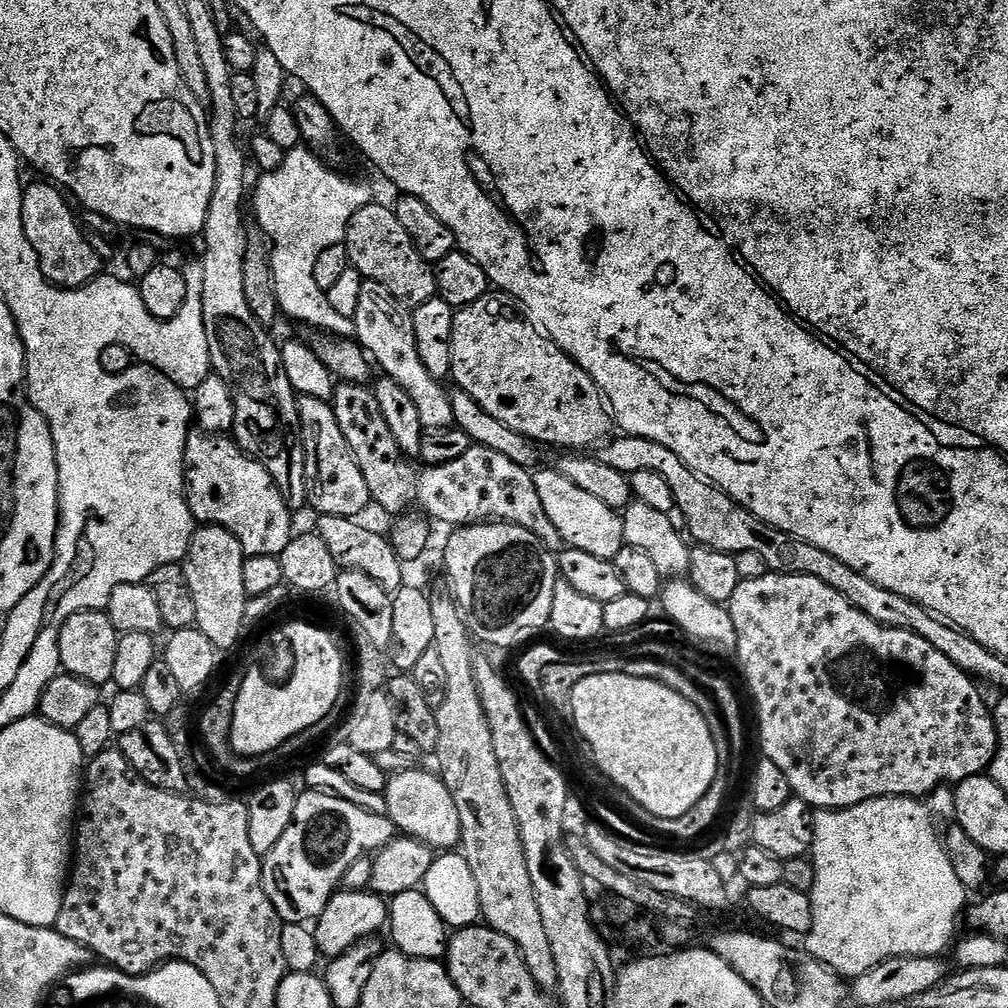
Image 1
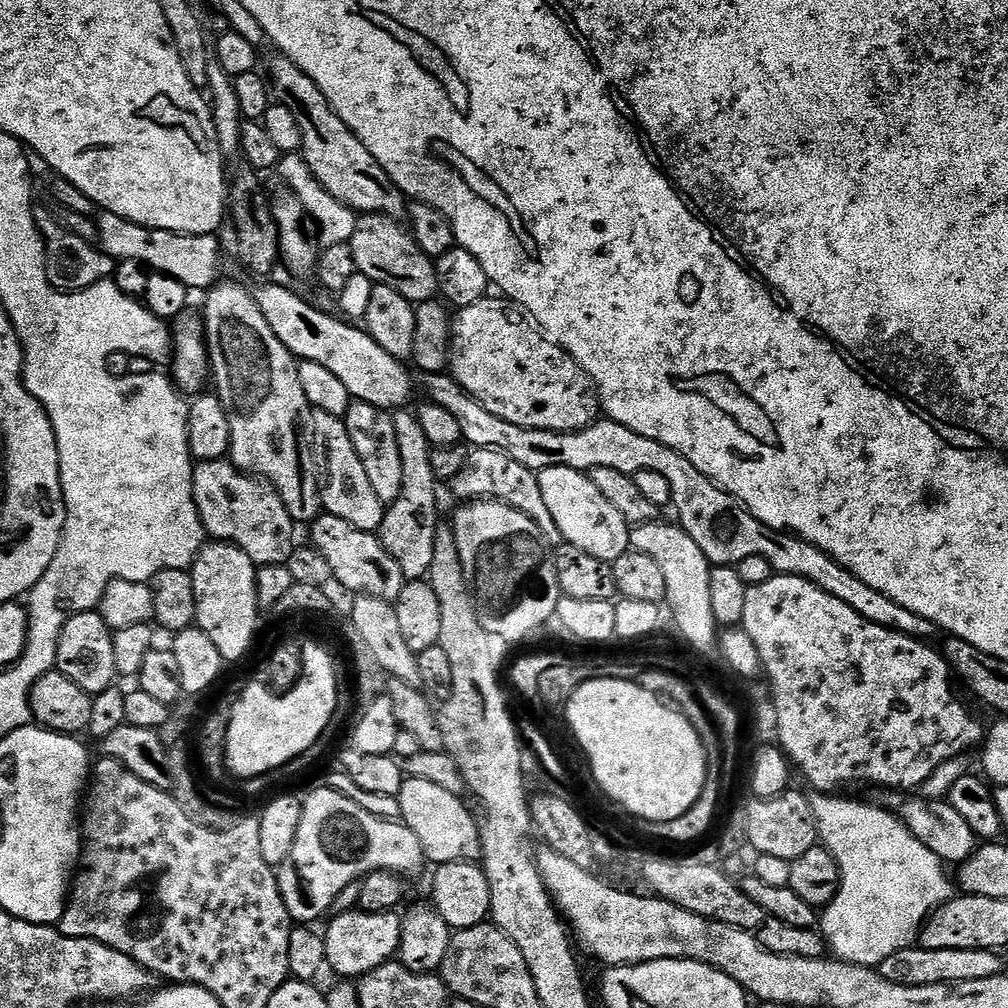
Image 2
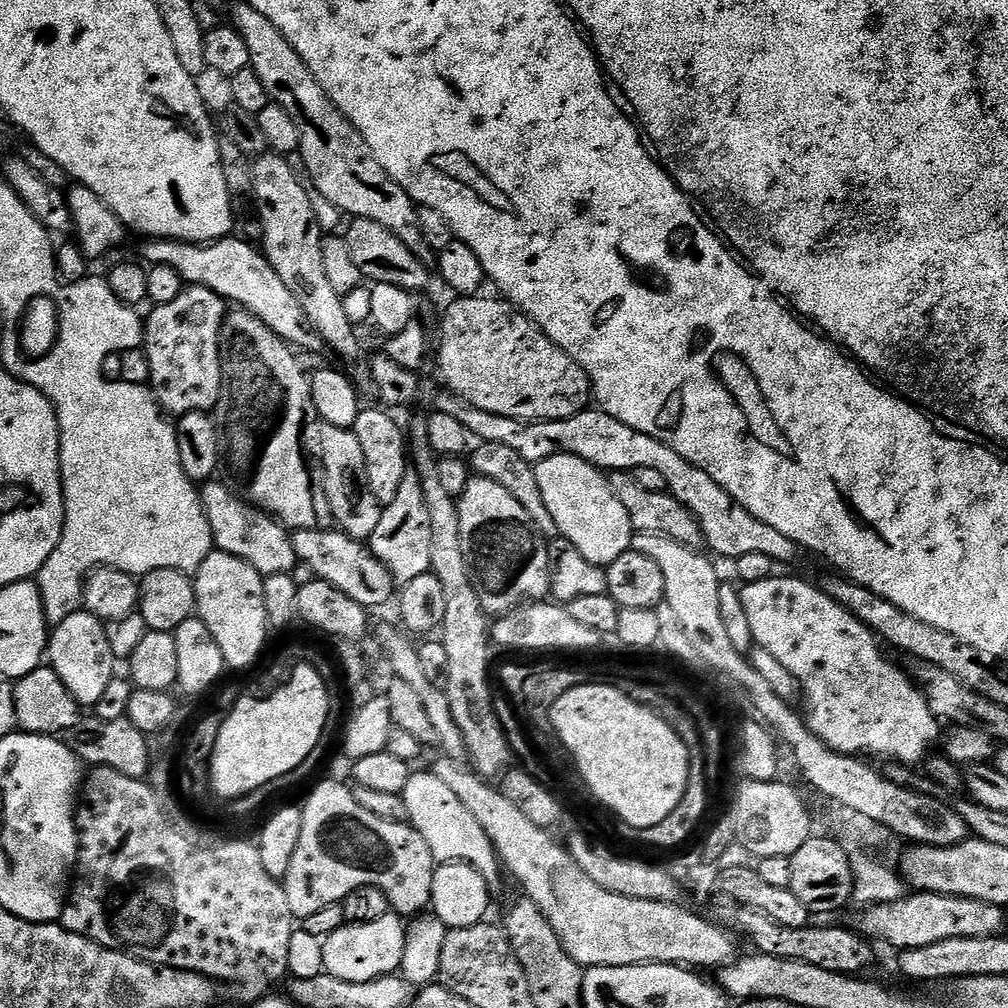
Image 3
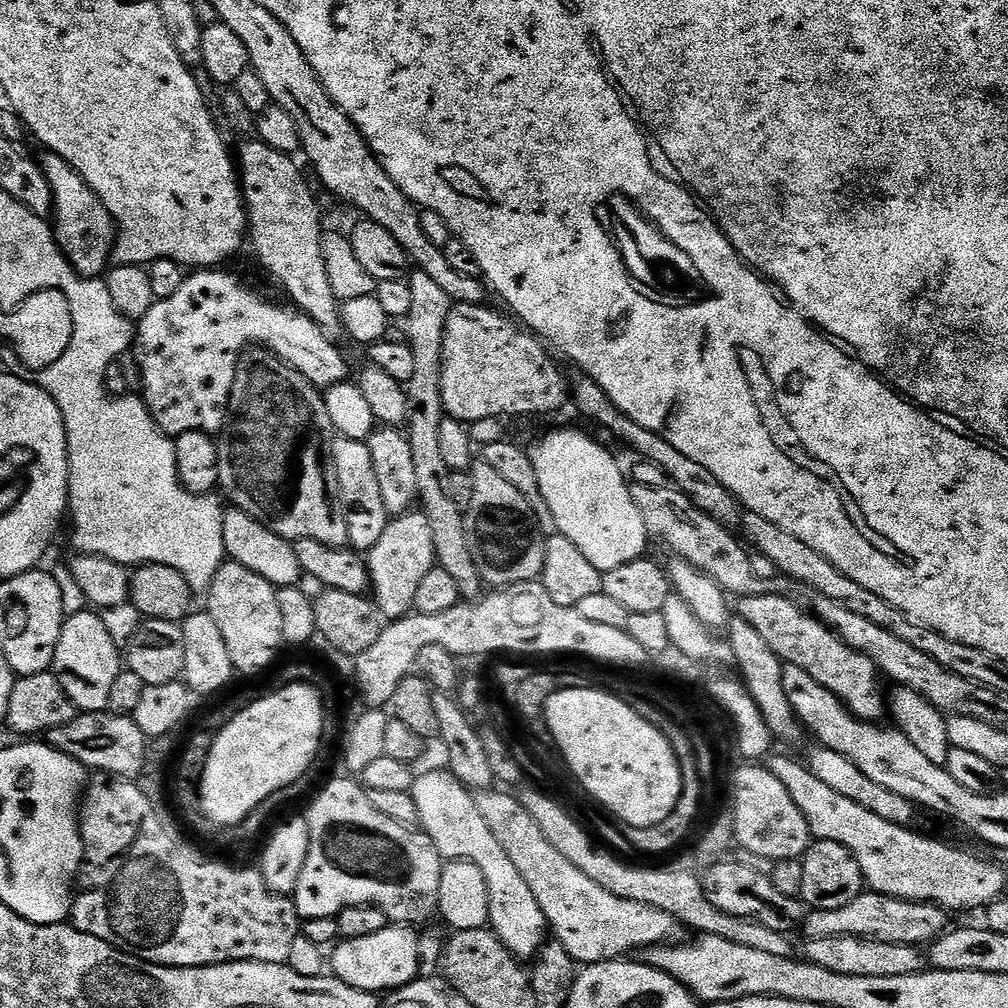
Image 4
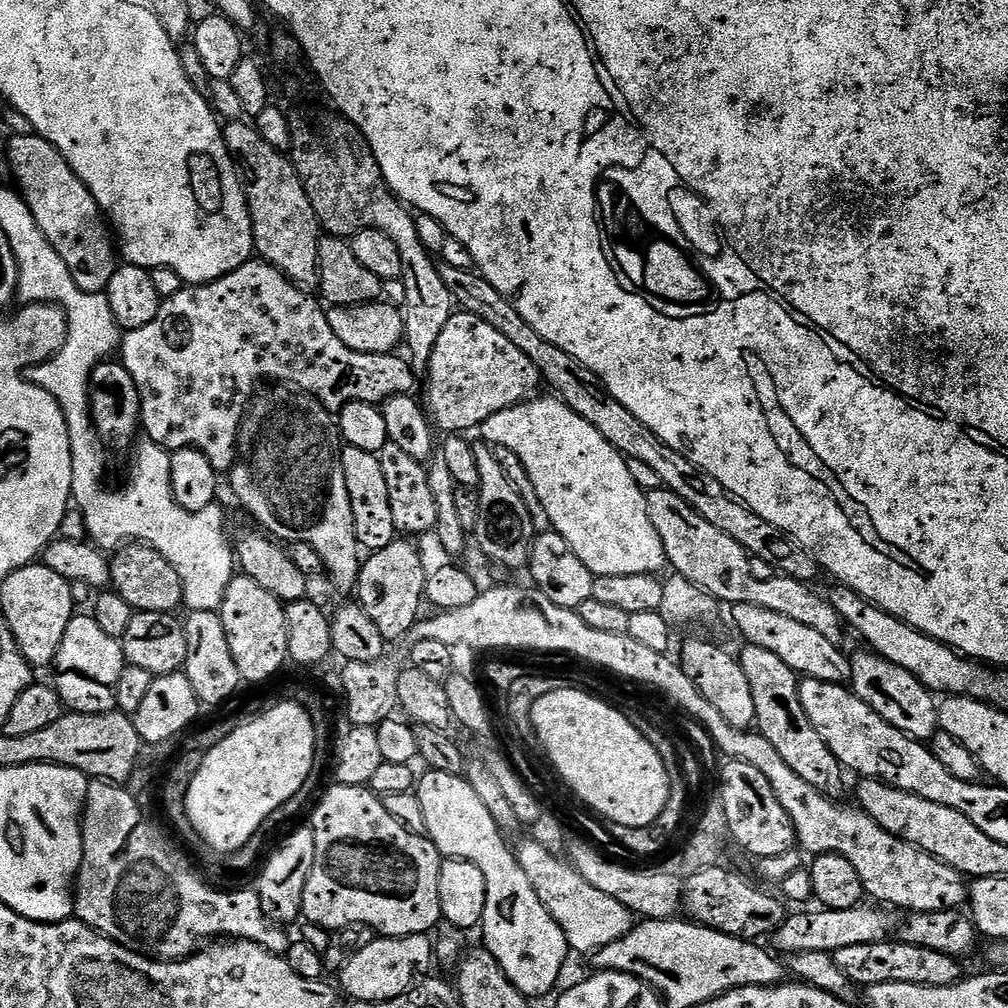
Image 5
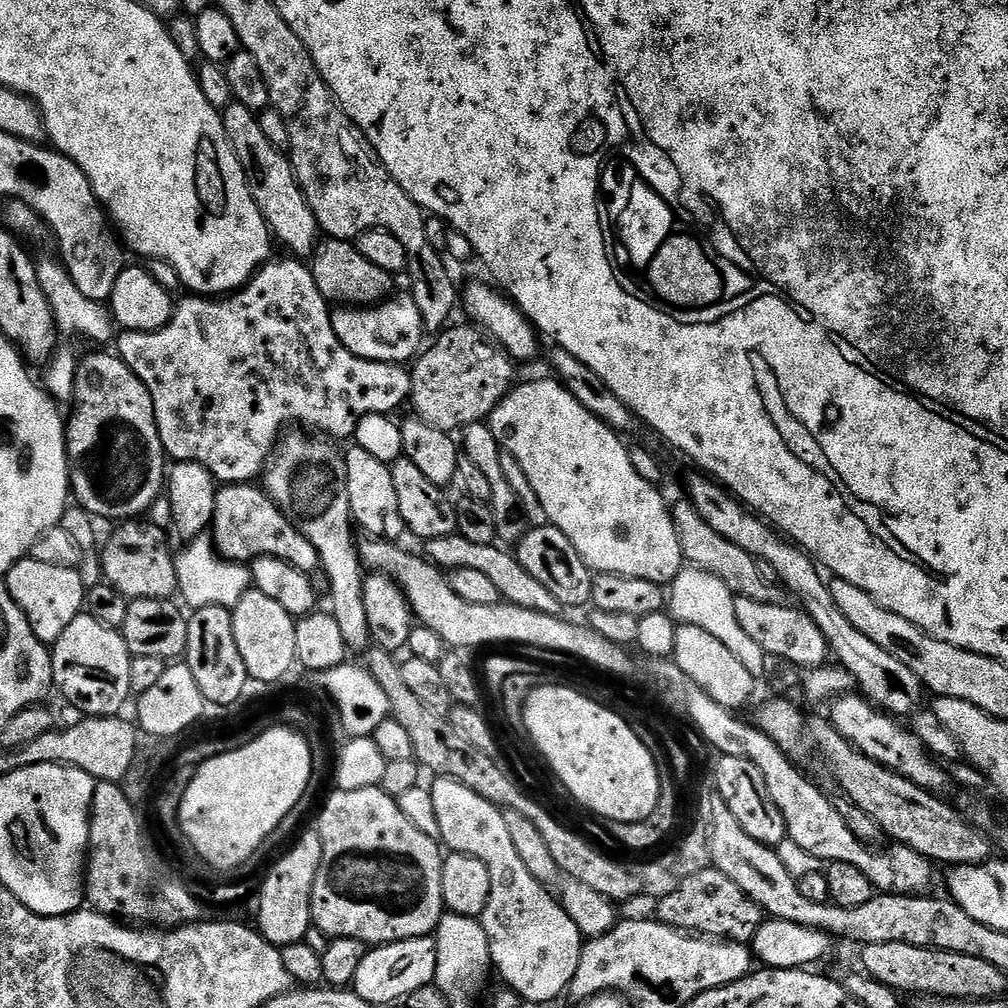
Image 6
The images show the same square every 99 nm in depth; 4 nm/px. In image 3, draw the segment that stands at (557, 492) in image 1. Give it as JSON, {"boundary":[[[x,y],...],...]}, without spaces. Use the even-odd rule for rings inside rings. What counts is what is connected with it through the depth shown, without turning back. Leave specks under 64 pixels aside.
{"boundary":[[[558,454],[535,465],[542,502],[554,518],[557,533],[568,540],[590,562],[606,566],[632,547],[634,529],[626,506],[618,502],[609,477],[590,462],[570,454]]]}

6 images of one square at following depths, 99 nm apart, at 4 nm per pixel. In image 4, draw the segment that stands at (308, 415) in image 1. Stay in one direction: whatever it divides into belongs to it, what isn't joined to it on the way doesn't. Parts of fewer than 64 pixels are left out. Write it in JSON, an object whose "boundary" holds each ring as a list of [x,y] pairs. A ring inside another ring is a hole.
{"boundary":[[[341,435],[335,439],[330,444],[330,472],[336,477],[335,494],[346,522],[348,544],[357,553],[367,554],[376,545],[378,538],[382,538],[382,530],[386,530],[390,514],[382,502],[378,477],[374,474],[374,462],[370,459],[367,443]]]}

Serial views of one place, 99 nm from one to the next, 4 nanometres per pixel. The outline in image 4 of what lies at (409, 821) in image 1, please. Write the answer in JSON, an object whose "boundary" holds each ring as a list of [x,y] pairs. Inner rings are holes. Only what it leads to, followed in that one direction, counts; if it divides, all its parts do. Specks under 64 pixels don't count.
{"boundary":[[[441,770],[441,772],[420,772],[415,782],[412,783],[412,797],[414,806],[418,808],[418,818],[420,827],[427,836],[432,839],[434,846],[440,852],[445,861],[469,860],[486,878],[486,890],[490,894],[490,910],[488,911],[488,924],[496,937],[511,950],[513,956],[521,962],[528,962],[535,957],[536,953],[544,947],[550,936],[548,919],[546,914],[542,914],[542,906],[538,906],[538,898],[530,891],[530,886],[526,886],[526,878],[518,874],[514,862],[510,862],[510,854],[498,846],[498,838],[490,834],[490,826],[486,826],[486,818],[478,814],[476,796],[458,778],[454,778],[451,772]]]}

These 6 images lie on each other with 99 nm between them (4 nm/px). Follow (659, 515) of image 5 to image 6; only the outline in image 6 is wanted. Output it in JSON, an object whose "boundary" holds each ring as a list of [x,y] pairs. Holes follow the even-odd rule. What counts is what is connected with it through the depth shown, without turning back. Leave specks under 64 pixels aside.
{"boundary":[[[691,502],[673,503],[670,511],[678,534],[678,542],[682,546],[682,554],[689,565],[706,570],[714,578],[720,578],[726,586],[730,586],[735,597],[754,598],[754,602],[766,602],[767,604],[785,603],[786,592],[780,584],[762,582],[758,574],[756,557],[742,550],[742,546],[734,546],[734,542],[722,538],[722,534],[718,534],[705,522],[702,514],[698,514],[698,510]]]}

